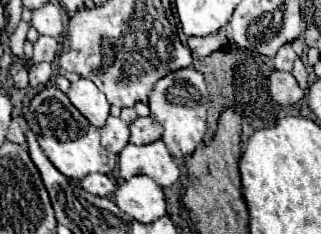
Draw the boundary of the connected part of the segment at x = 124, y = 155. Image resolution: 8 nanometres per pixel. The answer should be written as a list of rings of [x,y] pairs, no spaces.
[[[154,141],[142,147],[128,143],[118,153],[118,177],[130,179],[134,175],[148,175],[160,187],[168,187],[176,183],[180,169],[172,161],[172,155],[162,141]]]

